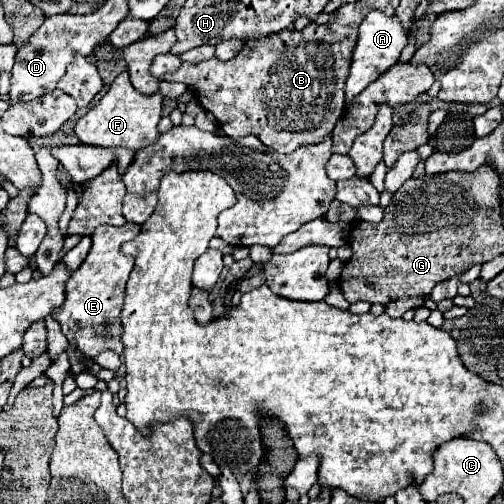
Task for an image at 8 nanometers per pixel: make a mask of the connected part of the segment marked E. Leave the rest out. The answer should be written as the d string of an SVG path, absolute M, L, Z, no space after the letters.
M127 222L119 228L115 226L99 226L91 234L93 246L71 278L65 284L65 302L51 312L51 316L61 324L63 334L67 336L69 344L77 350L79 358L95 360L101 352L113 350L117 354L123 352L121 334L121 306L125 296L125 282L133 268L133 258L121 254L121 244L133 240L139 232L139 224Z

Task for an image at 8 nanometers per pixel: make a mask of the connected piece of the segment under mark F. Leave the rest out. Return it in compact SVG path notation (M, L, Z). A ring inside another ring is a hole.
M121 72L111 84L109 92L75 124L75 134L79 142L89 146L123 146L129 150L141 148L143 144L155 142L159 136L157 122L161 120L161 104L163 96L159 92L147 96L133 88L129 82L129 72Z

